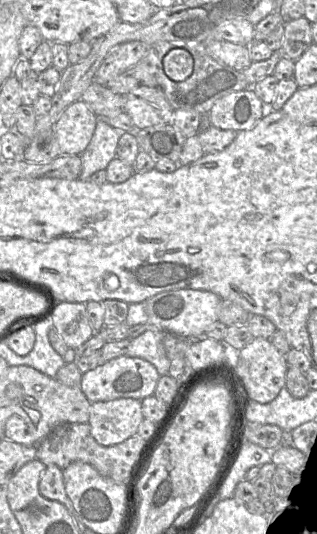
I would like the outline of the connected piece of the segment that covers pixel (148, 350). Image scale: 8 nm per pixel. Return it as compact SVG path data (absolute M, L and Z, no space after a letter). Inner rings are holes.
M149 329L137 336L136 338L130 340L125 355L129 357L142 358L155 366L160 376L169 374L170 368L170 359L167 357L165 348L164 348L164 334L169 333L166 331L158 329Z

